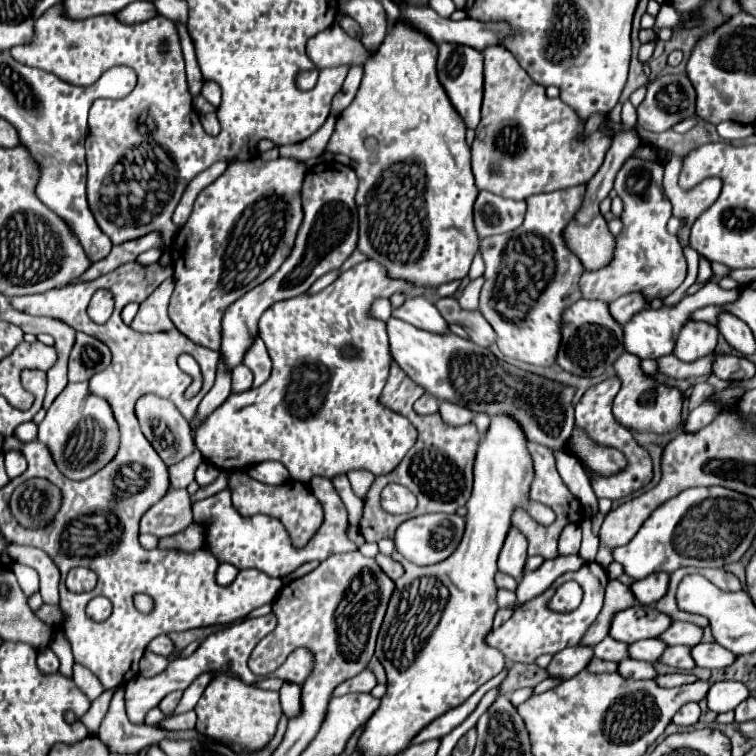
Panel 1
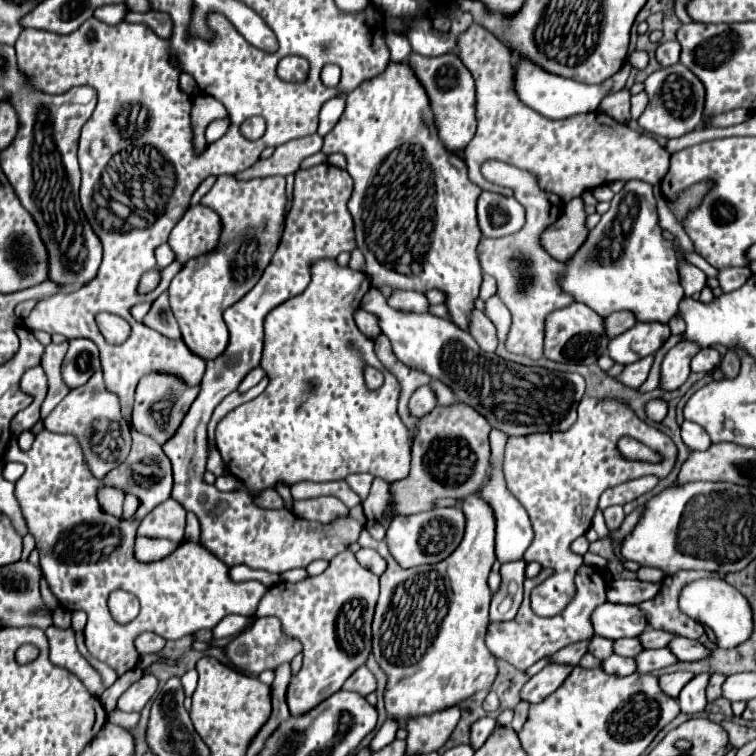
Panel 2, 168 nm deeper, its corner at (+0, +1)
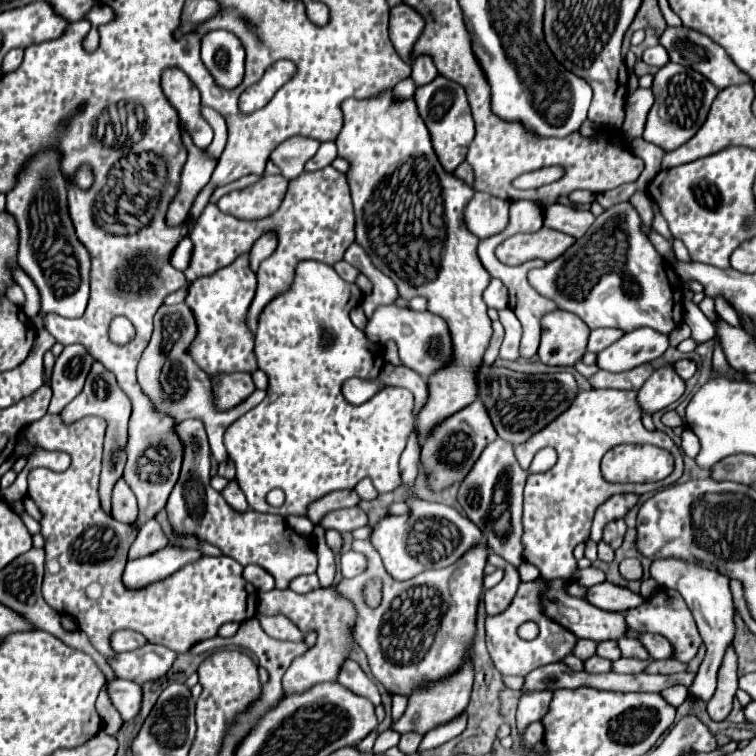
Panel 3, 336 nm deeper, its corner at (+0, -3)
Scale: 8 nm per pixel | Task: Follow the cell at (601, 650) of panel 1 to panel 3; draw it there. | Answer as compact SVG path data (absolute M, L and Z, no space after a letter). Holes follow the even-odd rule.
M578 640L574 644L574 648L572 648L572 654L578 656L580 660L588 660L590 656L596 654L596 642L592 642L592 640Z

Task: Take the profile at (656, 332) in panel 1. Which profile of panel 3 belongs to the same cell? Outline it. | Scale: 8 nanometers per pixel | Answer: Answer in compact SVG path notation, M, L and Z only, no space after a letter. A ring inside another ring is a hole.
M640 328L624 334L620 340L598 352L596 366L608 372L626 372L640 364L660 358L668 348L668 336Z

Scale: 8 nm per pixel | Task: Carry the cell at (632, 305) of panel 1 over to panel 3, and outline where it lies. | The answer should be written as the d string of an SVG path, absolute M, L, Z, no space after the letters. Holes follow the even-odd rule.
M596 328L590 332L590 338L588 338L588 350L590 352L600 352L602 348L610 346L612 342L616 342L624 332L622 330L616 330L616 328Z

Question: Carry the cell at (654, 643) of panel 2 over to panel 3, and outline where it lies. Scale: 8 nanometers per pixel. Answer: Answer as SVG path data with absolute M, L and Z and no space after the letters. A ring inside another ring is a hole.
M622 636L618 638L618 648L622 652L624 658L638 658L638 660L648 660L648 652L644 650L644 646L634 640L634 638L628 638L628 636Z

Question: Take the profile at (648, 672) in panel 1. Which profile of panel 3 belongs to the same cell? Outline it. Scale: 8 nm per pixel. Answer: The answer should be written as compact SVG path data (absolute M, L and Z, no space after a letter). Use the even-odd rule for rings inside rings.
M592 656L584 662L586 672L610 672L610 662L600 656Z

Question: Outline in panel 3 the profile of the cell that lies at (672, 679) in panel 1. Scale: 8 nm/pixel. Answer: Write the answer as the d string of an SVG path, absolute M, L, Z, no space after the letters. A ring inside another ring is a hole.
M672 686L672 688L666 688L666 690L662 692L662 696L664 696L664 700L670 702L672 706L680 706L680 704L688 698L688 690L686 690L684 686Z

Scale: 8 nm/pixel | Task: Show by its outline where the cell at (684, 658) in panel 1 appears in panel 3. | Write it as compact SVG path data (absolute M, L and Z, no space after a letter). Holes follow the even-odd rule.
M618 658L612 662L612 672L620 674L638 674L648 666L648 660L634 660L634 658Z

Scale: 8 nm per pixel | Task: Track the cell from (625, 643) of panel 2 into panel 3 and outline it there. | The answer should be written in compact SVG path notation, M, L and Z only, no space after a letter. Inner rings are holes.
M616 640L598 642L598 646L596 646L596 654L602 656L602 658L606 658L606 660L616 660L616 658L620 658L620 650L618 650Z

